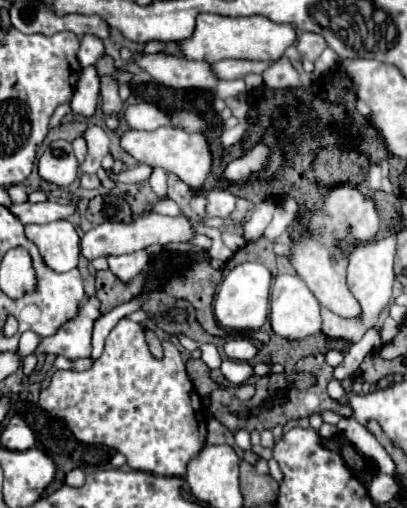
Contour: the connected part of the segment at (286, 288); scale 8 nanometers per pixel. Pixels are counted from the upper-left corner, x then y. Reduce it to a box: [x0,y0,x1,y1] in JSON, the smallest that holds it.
[269,275,321,339]

